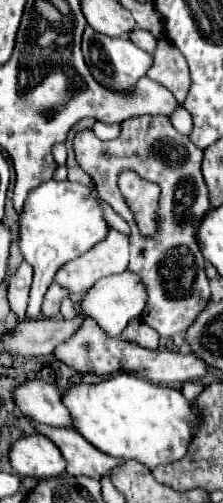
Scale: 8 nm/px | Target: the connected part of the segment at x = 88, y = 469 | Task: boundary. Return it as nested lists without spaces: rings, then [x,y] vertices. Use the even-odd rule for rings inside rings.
[[[30,421],[32,427],[48,437],[64,455],[66,459],[66,473],[68,475],[88,475],[100,479],[102,475],[110,473],[114,467],[122,463],[122,459],[110,457],[98,451],[92,443],[88,443],[78,431],[66,427],[50,427],[36,421]]]

